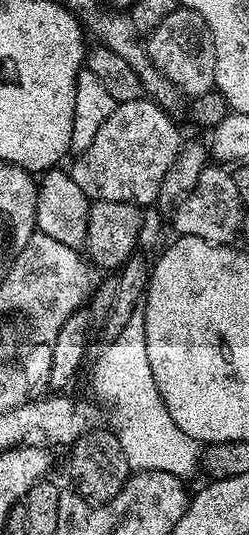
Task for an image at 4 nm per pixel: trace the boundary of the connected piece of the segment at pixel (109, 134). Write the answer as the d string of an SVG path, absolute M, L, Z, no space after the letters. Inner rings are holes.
M148 99L114 104L111 115L107 115L103 127L95 133L91 147L79 154L77 162L71 166L79 191L87 194L90 202L114 201L138 207L152 206L160 195L164 175L183 148L181 133L173 120L170 114Z

